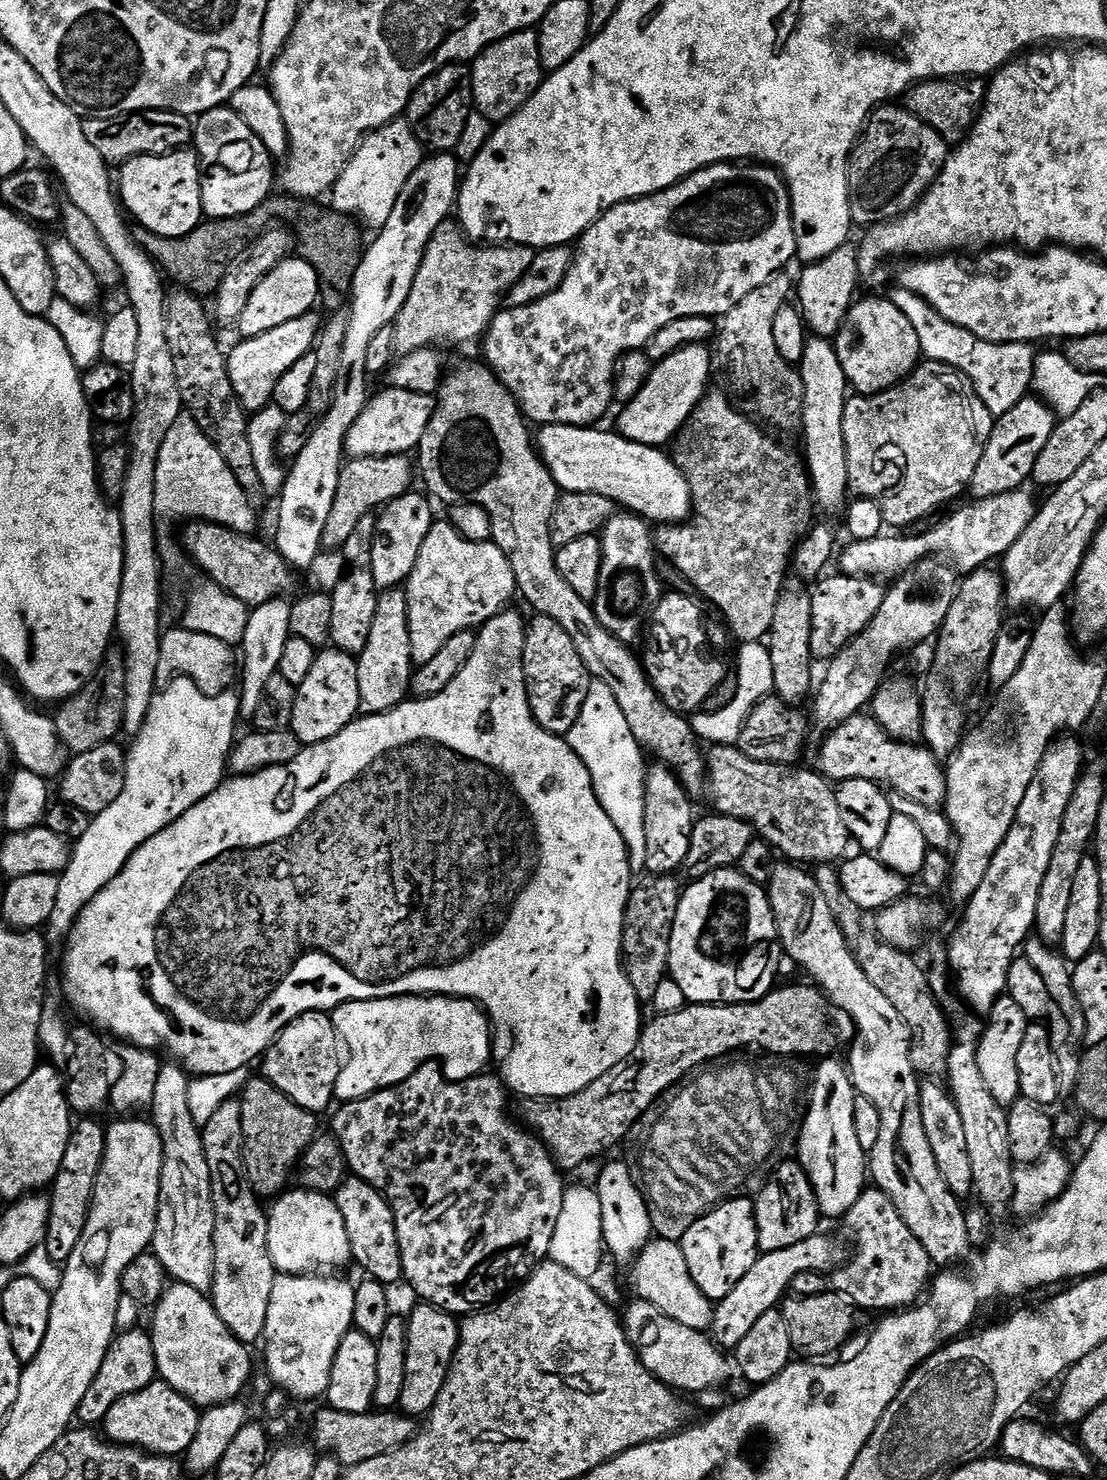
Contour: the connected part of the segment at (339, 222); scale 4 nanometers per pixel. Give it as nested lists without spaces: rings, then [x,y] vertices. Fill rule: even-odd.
[[[287,194],[273,195],[263,200],[254,210],[241,216],[225,220],[205,219],[190,234],[182,238],[162,238],[143,230],[135,233],[137,244],[152,257],[165,277],[173,280],[173,285],[193,294],[215,293],[223,276],[241,255],[248,252],[265,229],[273,227],[274,222],[283,222],[294,227],[294,236],[298,241],[298,256],[314,266],[320,279],[320,296],[323,303],[333,304],[333,309],[341,309],[346,297],[351,293],[355,272],[358,270],[362,255],[360,246],[361,225],[355,219],[331,206],[323,208],[320,202],[301,202],[297,197]]]

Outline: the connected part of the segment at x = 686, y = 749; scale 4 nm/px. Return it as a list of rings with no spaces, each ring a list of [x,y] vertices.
[[[483,363],[480,364],[472,364],[469,368],[456,368],[453,372],[451,369],[443,377],[438,389],[440,401],[435,401],[432,417],[422,434],[418,449],[418,472],[419,475],[420,472],[424,475],[424,484],[429,488],[427,491],[437,501],[440,499],[445,506],[477,504],[482,506],[482,510],[486,510],[486,514],[490,514],[491,543],[498,545],[502,554],[506,554],[514,570],[519,595],[524,595],[525,602],[533,608],[531,611],[546,618],[554,618],[554,622],[558,622],[558,626],[562,626],[562,630],[570,634],[570,642],[574,642],[574,650],[578,650],[589,677],[606,682],[606,686],[610,686],[610,694],[614,694],[618,706],[622,709],[622,715],[630,726],[630,734],[634,734],[641,749],[648,754],[653,752],[659,763],[673,769],[689,796],[699,798],[700,795],[705,795],[708,783],[706,752],[693,721],[691,724],[687,715],[670,710],[666,706],[656,688],[648,681],[641,657],[637,653],[635,656],[629,645],[614,638],[610,630],[606,630],[606,626],[598,622],[595,607],[589,601],[578,598],[577,592],[566,583],[566,578],[562,578],[556,565],[556,547],[552,545],[552,515],[562,493],[536,451],[533,433],[528,433],[529,421],[521,412],[519,404],[500,385],[500,379],[492,373],[492,369]]]

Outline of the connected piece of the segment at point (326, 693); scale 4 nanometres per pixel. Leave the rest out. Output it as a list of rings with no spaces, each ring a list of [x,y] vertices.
[[[335,646],[317,651],[314,666],[310,666],[310,674],[306,674],[306,682],[297,687],[290,730],[300,739],[301,745],[317,744],[338,735],[357,719],[359,712],[356,656]]]

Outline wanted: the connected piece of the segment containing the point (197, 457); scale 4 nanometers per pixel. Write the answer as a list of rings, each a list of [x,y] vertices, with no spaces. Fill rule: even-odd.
[[[181,414],[170,426],[162,450],[158,450],[158,470],[154,474],[154,506],[161,517],[183,522],[207,522],[233,528],[235,532],[255,533],[257,509],[250,506],[238,478],[214,450],[214,442],[202,434],[196,421]]]

